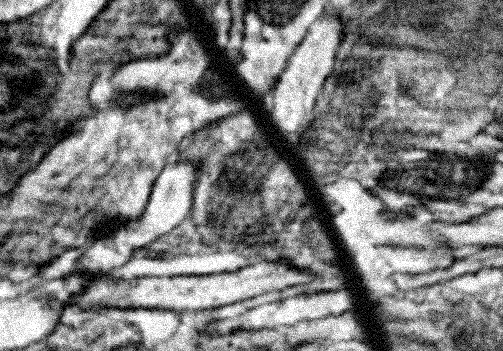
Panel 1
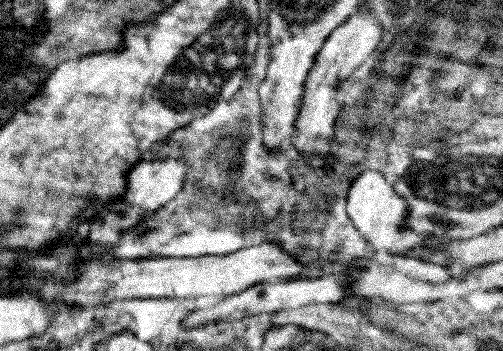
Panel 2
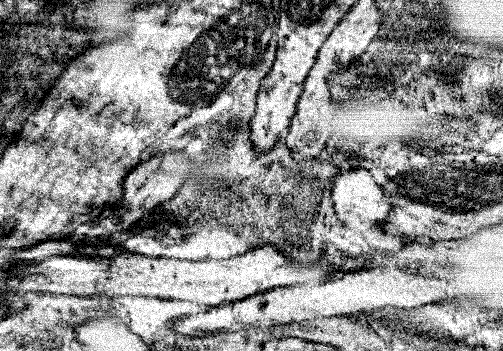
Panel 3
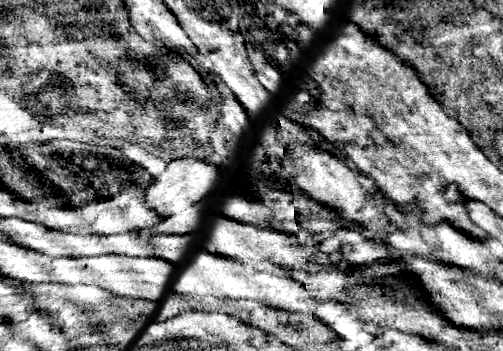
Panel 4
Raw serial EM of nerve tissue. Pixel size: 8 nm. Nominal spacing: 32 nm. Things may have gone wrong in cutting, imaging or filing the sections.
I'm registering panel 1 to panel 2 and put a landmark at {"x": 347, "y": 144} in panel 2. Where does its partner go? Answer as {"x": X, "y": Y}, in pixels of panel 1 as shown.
{"x": 317, "y": 156}

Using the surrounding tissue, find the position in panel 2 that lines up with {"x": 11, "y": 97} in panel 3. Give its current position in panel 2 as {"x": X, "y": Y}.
{"x": 2, "y": 91}

